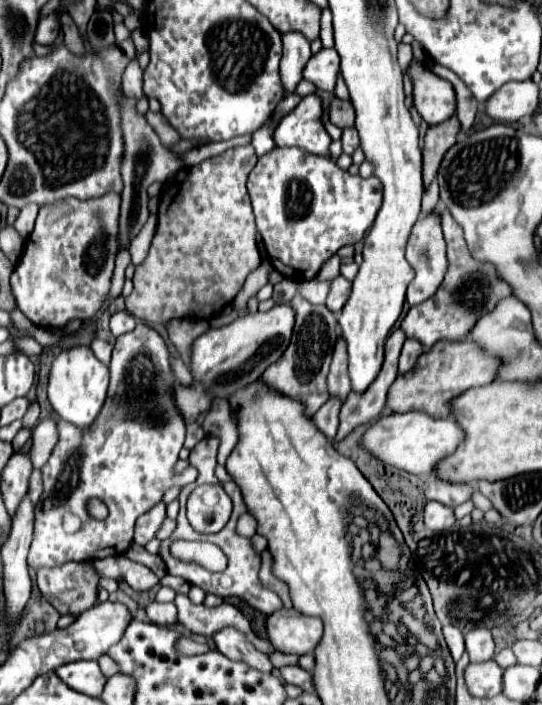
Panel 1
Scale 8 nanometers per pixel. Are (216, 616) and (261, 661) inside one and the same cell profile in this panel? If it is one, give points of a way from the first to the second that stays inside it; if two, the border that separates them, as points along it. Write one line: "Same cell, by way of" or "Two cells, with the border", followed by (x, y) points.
Two cells, with the border (211, 638), (217, 630), (221, 630), (225, 626), (236, 626), (239, 630), (249, 635), (250, 641), (260, 651), (268, 654)

